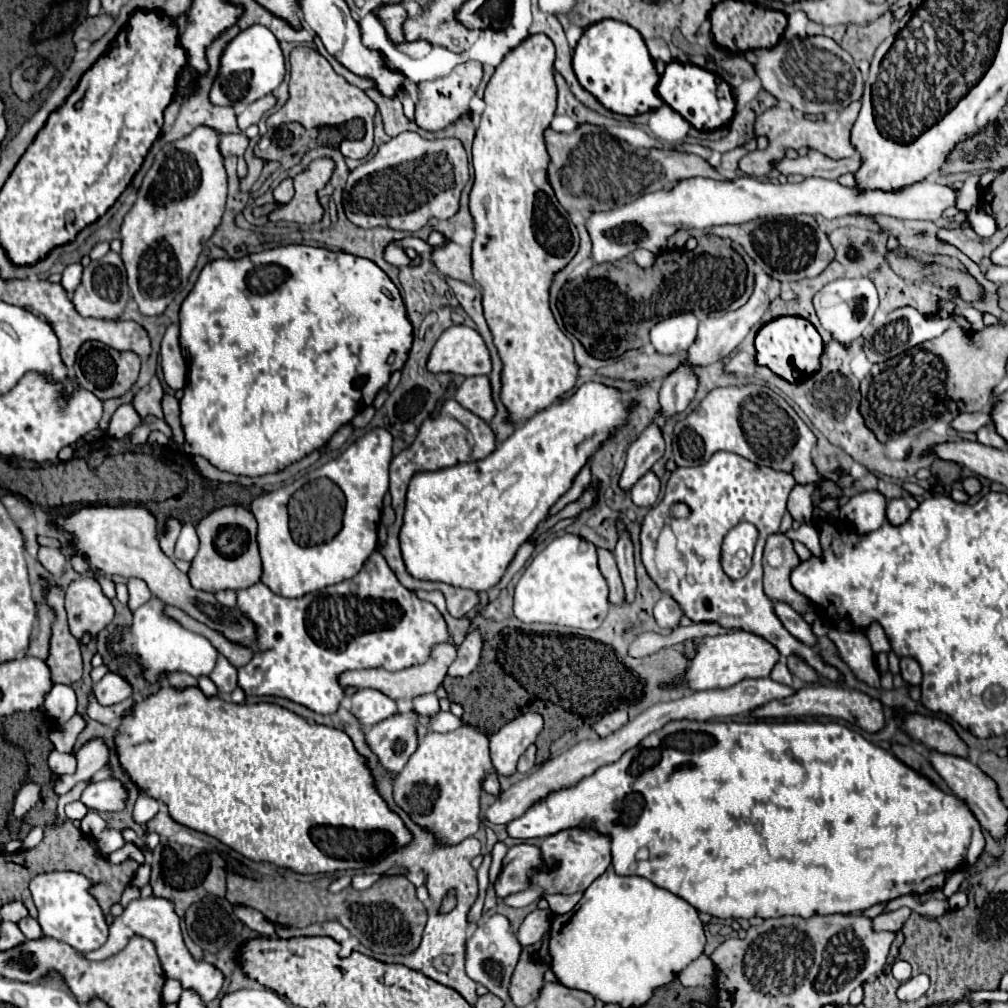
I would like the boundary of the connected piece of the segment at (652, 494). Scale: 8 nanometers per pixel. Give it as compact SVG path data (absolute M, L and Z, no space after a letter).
M648 471L630 489L630 499L638 507L652 507L658 501L658 493L660 493L660 481L658 481L658 477L652 471Z

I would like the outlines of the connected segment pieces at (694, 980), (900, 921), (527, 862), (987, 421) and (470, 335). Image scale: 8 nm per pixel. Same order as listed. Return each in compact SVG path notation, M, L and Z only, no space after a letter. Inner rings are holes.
M700 955L696 961L692 961L680 975L680 983L686 987L716 987L716 969L708 955Z
M900 907L900 909L890 911L890 913L880 913L874 919L874 929L876 931L900 931L908 917L910 917L908 907Z
M528 843L514 845L512 849L508 849L494 883L496 895L506 897L510 893L524 891L526 887L530 887L530 871L538 867L542 869L542 855L538 853L538 847Z
M984 411L984 413L962 413L962 415L958 415L952 421L952 427L956 431L972 431L972 433L976 433L984 425L992 425L990 411Z
M466 325L448 327L434 343L428 363L430 373L454 373L454 375L488 375L490 353L484 339L476 329Z

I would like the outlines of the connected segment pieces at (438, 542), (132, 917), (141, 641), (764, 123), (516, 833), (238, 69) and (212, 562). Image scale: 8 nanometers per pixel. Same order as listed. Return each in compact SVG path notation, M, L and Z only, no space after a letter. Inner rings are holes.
M584 383L572 397L560 399L556 401L552 407L538 411L534 417L530 417L526 423L522 423L520 427L514 429L514 433L502 441L488 457L480 459L480 461L468 461L468 463L460 463L454 467L446 467L446 469L438 469L438 471L424 471L424 473L416 473L408 485L408 495L406 495L406 511L404 511L404 523L400 529L400 549L402 549L402 559L406 565L406 571L420 581L440 581L440 583L448 583L452 587L464 587L464 589L472 589L472 591L488 591L492 589L504 575L506 567L510 565L510 561L514 559L518 547L528 541L528 537L532 535L532 531L538 527L540 521L546 519L550 507L572 487L572 481L576 479L576 475L580 473L580 469L584 467L584 463L592 457L592 453L598 449L598 445L602 441L606 441L616 427L620 427L626 421L628 415L628 407L624 405L622 395L606 385L600 383Z
M150 895L146 899L132 901L124 909L124 913L120 917L116 917L114 923L110 925L108 941L100 949L96 949L92 953L86 953L86 957L92 959L92 961L108 959L110 955L116 955L118 951L122 951L134 935L150 939L156 945L156 951L158 951L158 957L160 957L160 963L162 963L162 969L164 969L166 977L178 979L180 985L182 985L182 989L190 989L190 991L198 993L198 997L202 997L204 1003L210 1003L218 995L218 991L222 989L222 983L224 983L222 973L214 965L198 963L190 955L190 951L186 949L184 939L182 939L182 931L180 931L180 917L174 913L174 905L170 901L166 901L164 897Z
M152 597L148 603L138 607L134 611L134 625L116 629L112 633L110 651L114 655L122 655L122 653L138 655L138 661L144 667L144 679L148 681L156 681L160 673L172 673L172 671L190 673L192 677L208 675L216 665L218 651L210 645L206 637L184 629L182 625L178 625L178 621L166 617L162 609L164 609L164 603L156 597Z
M780 101L778 105L766 109L754 121L754 133L768 137L768 149L754 151L754 153L748 153L746 157L742 157L740 159L740 171L744 171L746 175L752 175L752 177L768 175L772 171L772 161L784 157L784 151L788 147L792 147L792 149L810 147L810 149L816 149L816 151L824 153L830 159L858 157L858 151L850 143L850 129L852 129L852 125L854 125L854 121L858 117L858 111L860 111L860 101L854 101L854 103L850 103L850 107L846 107L840 113L840 117L834 123L828 123L828 121L810 121L802 113L798 113L796 109L792 109L790 105L786 105L784 101Z
M690 719L668 721L662 729L658 729L658 733L652 733L650 737L646 737L638 747L628 749L618 761L614 761L614 763L610 763L610 765L602 765L602 769L596 769L594 775L584 777L582 781L578 781L578 785L572 785L572 787L566 787L566 789L548 793L542 801L534 803L522 817L510 821L510 823L506 825L506 831L508 831L508 835L510 835L512 839L530 841L530 839L536 839L536 837L548 837L548 835L560 833L562 829L574 829L574 827L590 827L590 829L594 829L594 831L598 831L598 833L610 837L612 867L614 867L614 871L616 871L618 875L640 875L640 877L646 877L646 879L652 881L654 885L664 887L664 889L668 889L670 893L674 893L674 895L682 897L684 901L688 901L688 903L690 903L690 905L692 905L692 907L699 913L708 913L708 915L714 915L714 917L720 917L720 919L740 919L740 917L742 917L742 919L750 919L750 917L756 917L756 915L762 917L762 919L784 917L784 915L798 915L798 917L808 919L808 917L812 917L814 913L816 913L816 915L862 913L864 909L868 909L868 907L872 907L872 905L876 905L876 903L880 903L880 901L886 903L886 901L892 901L892 899L896 899L896 897L900 897L900 895L908 895L908 893L912 893L912 891L916 891L916 893L926 893L928 889L938 889L938 887L942 887L944 881L946 881L946 877L948 877L952 871L956 871L956 869L962 867L962 865L966 865L966 867L974 865L976 859L980 857L980 853L984 851L984 835L982 835L980 823L978 823L976 817L970 813L970 809L964 805L964 801L960 801L956 795L950 795L950 793L940 791L940 789L938 789L936 785L932 785L926 777L922 777L922 775L916 773L914 769L902 765L902 761L898 761L892 753L884 751L882 747L872 745L872 743L866 741L860 733L850 731L848 727L838 725L838 723L834 723L834 721L830 721L830 723L818 723L818 721L812 721L812 723L806 723L806 721L772 721L772 723L766 723L766 721L760 721L760 723L734 723L734 721L730 721L730 723L720 723L720 721L690 721ZM636 759L638 759L640 763L644 763L644 767L632 769L632 775L630 775L628 769L630 769L632 763L636 763ZM642 847L646 847L648 853L650 853L648 859L644 859L644 861L636 859L636 853L638 853Z
M252 25L230 41L222 55L220 75L214 79L210 101L216 105L238 105L242 101L252 103L272 93L284 79L284 55L276 37L262 25Z
M228 505L228 507L216 509L208 517L204 517L196 529L200 537L200 549L192 559L190 571L188 571L188 579L192 587L216 593L222 589L234 589L234 591L246 589L260 581L262 561L260 561L258 543L256 543L258 523L254 521L254 515L250 513L250 509L240 505Z

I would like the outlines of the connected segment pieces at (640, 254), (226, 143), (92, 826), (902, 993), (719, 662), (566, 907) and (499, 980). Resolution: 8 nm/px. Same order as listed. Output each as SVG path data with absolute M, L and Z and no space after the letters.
M636 249L636 251L632 253L632 257L636 259L636 263L638 263L640 267L652 267L652 263L654 263L654 253L644 251L644 249Z
M224 133L220 137L220 153L224 157L230 157L230 155L242 157L248 143L250 143L250 139L246 135L242 135L242 133Z
M90 811L84 819L82 819L82 831L86 833L86 835L90 835L90 837L98 837L102 831L106 831L108 829L108 823L96 813L96 811Z
M916 975L916 977L912 977L912 979L908 979L908 981L904 981L900 985L898 999L902 999L902 1001L914 1001L914 999L922 997L928 991L928 987L930 987L928 975Z
M732 631L724 635L704 637L696 647L696 655L690 659L690 667L684 671L682 681L692 691L726 689L730 685L736 685L742 679L768 677L778 657L780 657L778 651L768 641L746 631Z
M578 892L571 895L551 894L545 898L549 903L549 909L553 914L565 914L571 912L576 903L582 898L583 892Z
M490 915L466 939L466 975L478 985L484 985L490 993L508 1001L508 985L520 951L522 945L514 937L514 933L510 933L510 921L504 915Z

